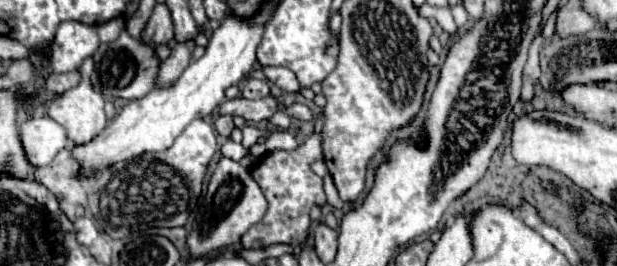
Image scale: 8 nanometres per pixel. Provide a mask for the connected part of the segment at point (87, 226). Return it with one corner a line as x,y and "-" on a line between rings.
82,216
82,218
76,218
74,220
74,230
76,230
76,238
80,244
84,246
90,246
96,236
98,236
98,230
94,226
94,222
88,218
88,216

